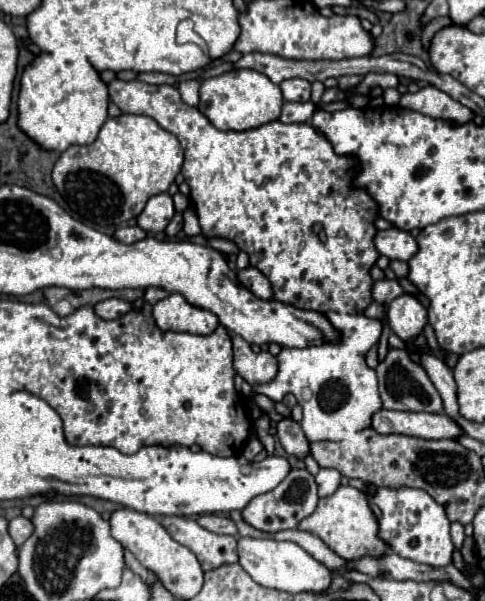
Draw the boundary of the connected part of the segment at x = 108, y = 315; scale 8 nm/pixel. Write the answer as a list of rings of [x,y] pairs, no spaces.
[[[107,299],[107,301],[101,301],[95,305],[95,313],[101,319],[117,319],[117,317],[129,313],[131,309],[133,309],[133,305],[123,299]]]

